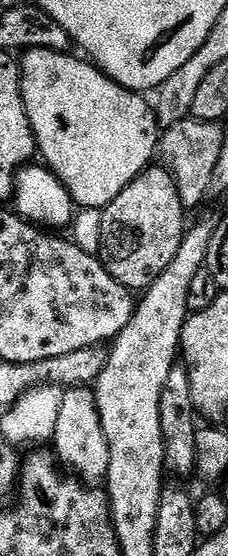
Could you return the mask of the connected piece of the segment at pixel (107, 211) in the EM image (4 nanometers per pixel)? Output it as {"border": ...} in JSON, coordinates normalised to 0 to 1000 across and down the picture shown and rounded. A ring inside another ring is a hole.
{"border":[[[654,300],[627,304],[522,351],[434,385],[439,390],[439,450],[430,460],[465,480],[465,487],[518,509],[535,509],[566,523],[627,523],[746,480],[746,466],[781,459],[781,444],[816,417],[816,378],[781,351],[768,322],[732,302]]]}

